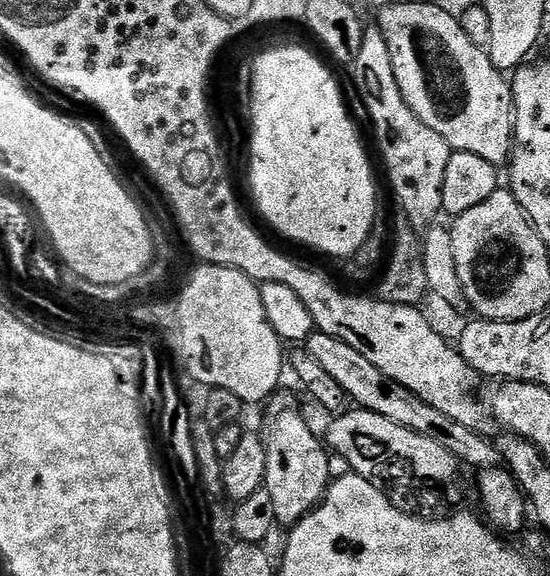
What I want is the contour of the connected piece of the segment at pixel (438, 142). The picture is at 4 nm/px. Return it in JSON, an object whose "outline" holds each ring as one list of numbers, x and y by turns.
{"outline":[[364,29,362,47,352,63,352,70,354,86,374,121,374,134,378,137,378,146,386,161,390,186,398,197,397,205,408,214,408,219,417,231,425,232,439,221,442,214,444,171,448,169,452,153,450,145,436,136,428,124,419,120,412,108,408,108,404,96,400,96,400,88,392,72,392,56,388,56,388,44,381,30]]}

